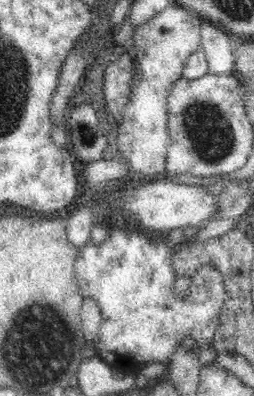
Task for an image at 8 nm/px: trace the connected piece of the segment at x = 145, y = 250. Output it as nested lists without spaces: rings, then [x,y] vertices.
[[[122,223],[109,228],[107,238],[100,244],[88,242],[77,250],[75,277],[81,295],[98,303],[103,320],[97,332],[94,353],[98,353],[109,365],[122,368],[124,373],[137,372],[149,363],[168,363],[186,336],[191,336],[196,341],[195,346],[201,349],[210,346],[214,338],[225,296],[223,274],[209,264],[190,272],[191,292],[185,299],[180,299],[173,286],[176,278],[173,274],[174,249],[164,237],[150,240],[145,232],[129,231]]]

